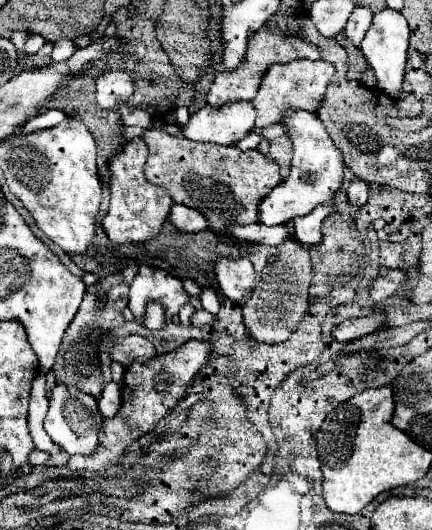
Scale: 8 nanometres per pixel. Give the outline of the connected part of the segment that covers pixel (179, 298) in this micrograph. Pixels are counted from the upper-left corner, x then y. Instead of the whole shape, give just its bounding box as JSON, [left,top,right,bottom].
[129,265,189,325]

